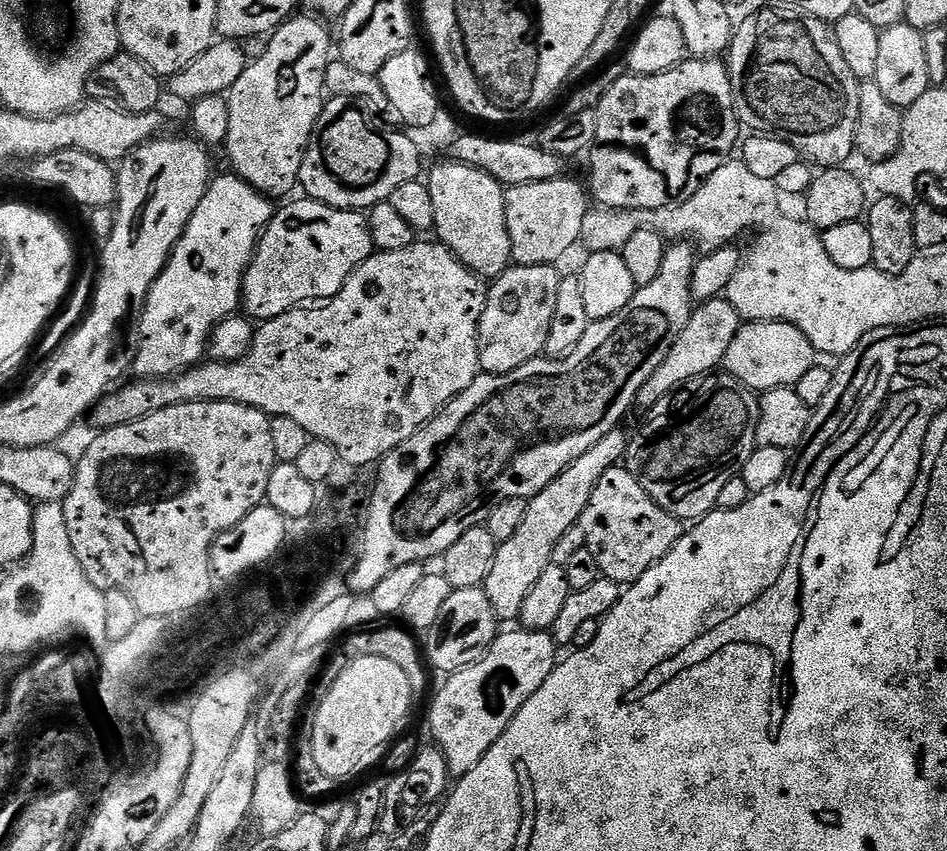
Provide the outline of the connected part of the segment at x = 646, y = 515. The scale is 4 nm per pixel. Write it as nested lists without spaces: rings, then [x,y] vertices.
[[[627,467],[608,468],[598,486],[590,494],[590,502],[580,515],[580,525],[586,534],[585,548],[598,557],[600,575],[605,580],[627,586],[633,584],[650,566],[660,561],[682,535],[681,521],[672,516],[636,481]]]

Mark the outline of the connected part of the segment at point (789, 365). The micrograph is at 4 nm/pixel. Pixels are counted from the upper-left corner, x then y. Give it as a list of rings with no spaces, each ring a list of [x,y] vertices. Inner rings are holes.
[[[757,320],[741,323],[730,350],[726,350],[722,368],[727,375],[763,394],[772,388],[790,388],[817,363],[818,353],[810,338],[789,324],[777,320]]]

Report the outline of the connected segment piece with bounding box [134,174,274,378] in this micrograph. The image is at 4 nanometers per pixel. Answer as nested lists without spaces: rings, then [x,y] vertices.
[[[217,175],[209,183],[198,210],[190,218],[182,238],[174,246],[166,266],[152,283],[138,321],[138,343],[134,372],[140,378],[167,378],[199,364],[210,348],[212,331],[228,316],[237,315],[244,295],[244,275],[256,252],[256,245],[274,215],[273,201],[250,186],[241,176]]]

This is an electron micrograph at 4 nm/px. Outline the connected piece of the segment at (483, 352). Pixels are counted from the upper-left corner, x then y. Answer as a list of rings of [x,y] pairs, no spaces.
[[[516,264],[491,281],[478,330],[481,373],[505,376],[544,352],[546,338],[554,322],[554,306],[558,306],[558,286],[562,276],[556,271],[551,264]]]

